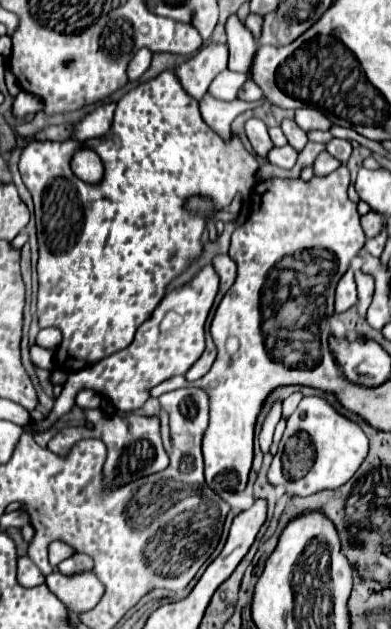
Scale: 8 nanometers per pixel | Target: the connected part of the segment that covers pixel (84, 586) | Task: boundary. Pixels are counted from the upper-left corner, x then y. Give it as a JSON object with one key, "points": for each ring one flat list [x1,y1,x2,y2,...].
{"points":[[59,571,47,576,47,587,73,613,83,613,99,603,103,595,103,585,95,577,95,573,81,573,75,577,63,577]]}

